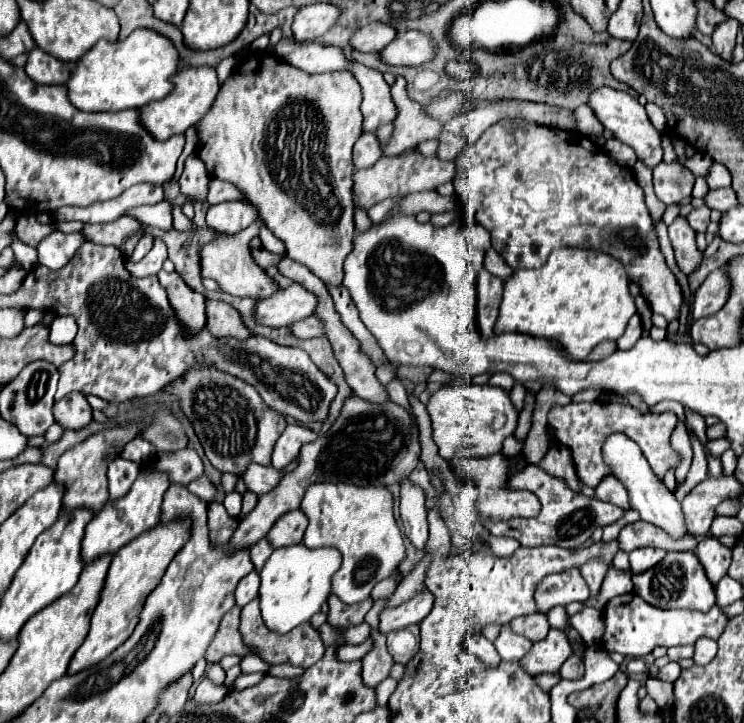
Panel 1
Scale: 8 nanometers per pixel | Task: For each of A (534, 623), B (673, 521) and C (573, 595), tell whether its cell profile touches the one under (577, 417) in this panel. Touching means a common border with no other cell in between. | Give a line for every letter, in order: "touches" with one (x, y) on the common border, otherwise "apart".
A: apart
B: touches (636, 445)
C: apart

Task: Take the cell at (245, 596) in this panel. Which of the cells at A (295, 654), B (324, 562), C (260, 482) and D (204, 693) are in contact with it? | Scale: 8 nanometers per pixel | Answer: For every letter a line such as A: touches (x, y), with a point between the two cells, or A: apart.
A: touches (249, 601)
B: touches (259, 584)
C: apart
D: apart

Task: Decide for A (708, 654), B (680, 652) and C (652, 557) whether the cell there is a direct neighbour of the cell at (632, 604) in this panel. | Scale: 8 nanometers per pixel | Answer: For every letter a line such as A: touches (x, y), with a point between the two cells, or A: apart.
A: touches (706, 637)
B: touches (680, 645)
C: apart

